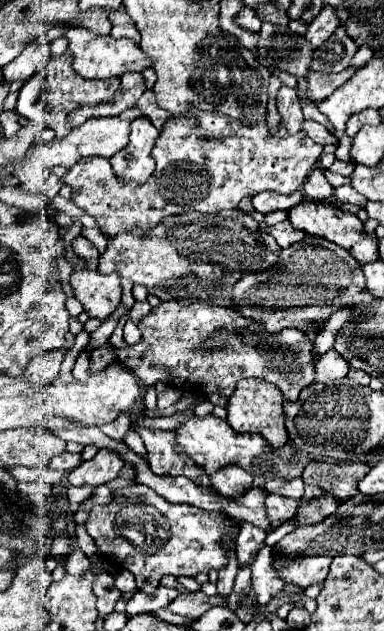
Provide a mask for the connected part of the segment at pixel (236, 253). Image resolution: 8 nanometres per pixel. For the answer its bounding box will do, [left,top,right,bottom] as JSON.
[97,210,281,306]

